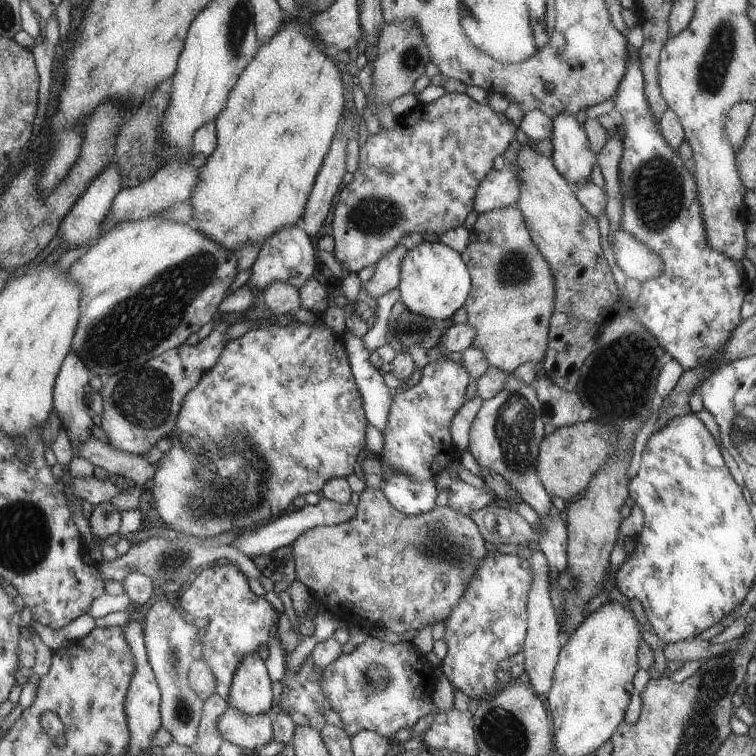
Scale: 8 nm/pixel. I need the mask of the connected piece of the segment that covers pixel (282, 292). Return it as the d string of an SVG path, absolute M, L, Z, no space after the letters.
M273 280L267 288L263 288L263 298L267 308L277 314L295 314L297 308L303 308L299 286L287 284L283 280Z

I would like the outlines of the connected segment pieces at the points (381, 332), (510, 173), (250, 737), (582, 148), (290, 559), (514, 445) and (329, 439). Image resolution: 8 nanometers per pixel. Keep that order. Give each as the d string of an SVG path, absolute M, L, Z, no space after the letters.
M397 288L381 294L377 298L377 306L375 306L375 324L369 328L369 332L361 338L363 340L363 346L373 352L373 350L379 350L381 346L389 344L389 314L391 314L391 308L401 302L401 294Z
M513 164L513 168L493 170L493 174L489 174L477 190L477 198L473 202L475 212L483 214L517 206L517 198L521 194L521 170L523 168L519 168L517 164Z
M229 706L217 718L217 730L225 738L225 742L231 742L245 750L263 748L271 740L275 740L275 722L267 712L253 716L241 712L235 706Z
M557 112L551 116L551 144L553 166L575 188L575 182L589 178L597 156L589 150L589 136L585 126L573 114Z
M295 544L277 548L277 550L269 552L269 554L253 556L253 562L259 568L259 572L263 574L263 580L269 578L273 584L277 584L277 582L293 584L293 582L299 580Z
M505 372L501 390L495 392L489 400L483 400L469 428L469 446L479 466L495 470L505 482L513 484L521 492L521 500L543 520L553 518L553 504L545 486L537 480L533 466L537 466L537 454L541 438L545 438L545 426L539 418L537 392L523 378L517 378L513 372Z
M311 312L313 324L303 324L303 320L295 324L267 324L257 322L253 328L249 328L239 338L225 344L225 350L221 352L221 358L217 364L201 378L199 386L191 390L185 396L185 402L181 406L181 414L177 418L177 426L173 428L173 434L169 434L171 450L165 452L161 462L157 464L155 480L151 484L151 492L155 496L155 510L161 514L161 518L167 522L167 526L175 532L181 532L183 536L191 536L195 540L213 544L215 538L221 534L239 530L241 534L249 534L253 530L259 530L261 526L267 526L275 522L277 518L285 516L293 508L295 498L303 498L305 494L313 492L319 494L325 490L325 484L331 478L349 478L355 474L355 464L359 452L365 448L365 436L369 428L369 420L365 420L365 400L361 398L361 390L357 388L357 380L353 380L353 368L349 364L349 352L345 348L345 340L339 330L335 330L331 324L327 324L325 314Z

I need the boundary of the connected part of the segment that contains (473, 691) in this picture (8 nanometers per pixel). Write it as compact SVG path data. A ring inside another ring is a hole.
M487 554L485 564L477 568L465 598L457 604L457 610L445 620L443 640L447 642L447 656L441 662L441 674L451 688L461 690L469 700L479 698L497 686L493 676L499 660L523 650L525 628L529 628L529 616L525 616L525 594L529 594L529 562L519 556Z

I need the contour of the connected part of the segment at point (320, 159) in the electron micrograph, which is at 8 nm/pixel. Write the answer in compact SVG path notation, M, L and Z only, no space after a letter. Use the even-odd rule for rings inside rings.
M299 2L297 6L299 16L287 14L279 32L267 44L259 46L253 62L249 62L245 74L229 92L227 104L217 116L219 148L213 152L207 166L201 168L201 182L191 200L197 210L197 228L235 250L247 240L265 244L281 226L301 222L309 196L329 158L329 148L337 138L337 124L343 112L339 70L331 62L329 46L313 26L317 12Z

